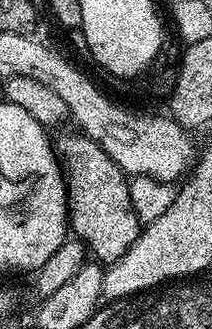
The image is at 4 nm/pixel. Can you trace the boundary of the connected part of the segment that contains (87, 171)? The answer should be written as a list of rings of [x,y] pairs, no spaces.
[[[82,133],[57,139],[57,151],[69,172],[67,214],[74,238],[91,251],[100,264],[110,265],[129,252],[141,224],[129,197],[129,179],[107,154]]]

